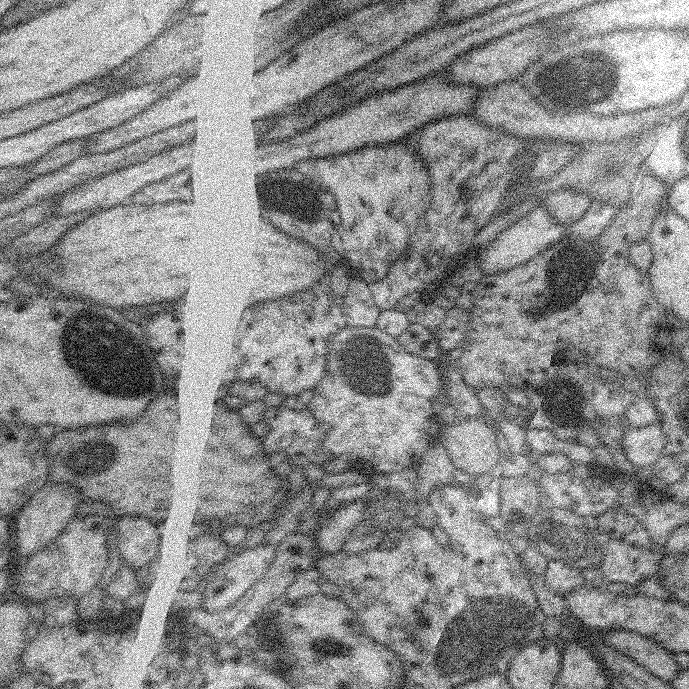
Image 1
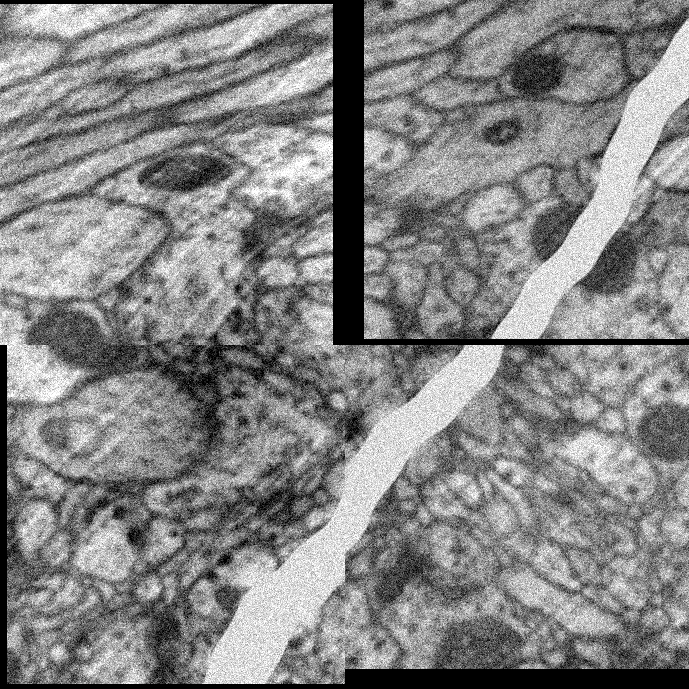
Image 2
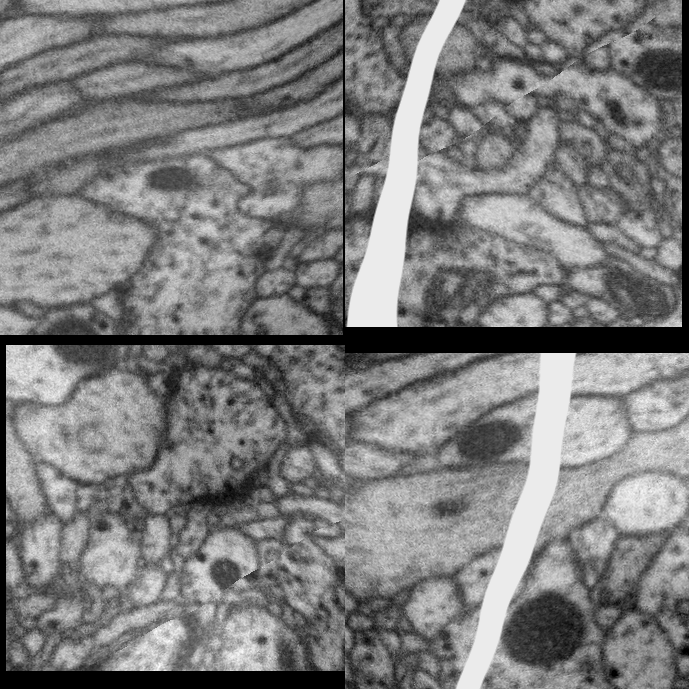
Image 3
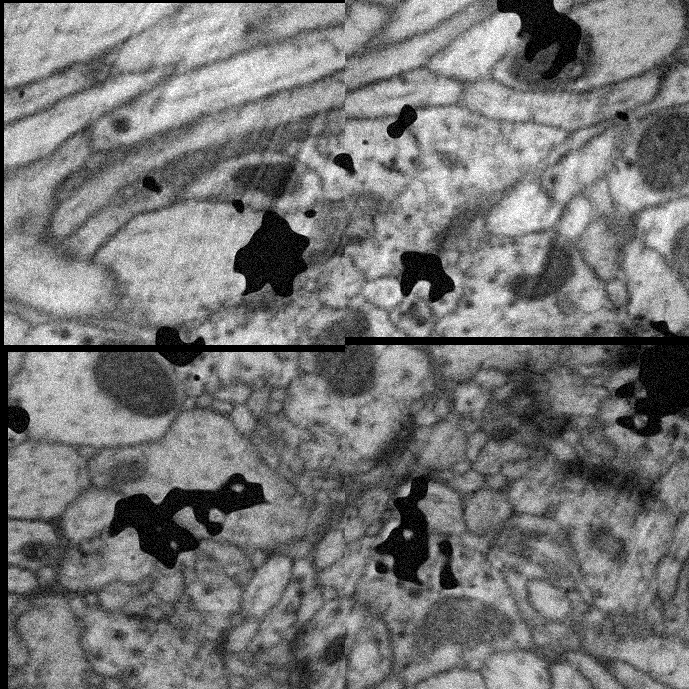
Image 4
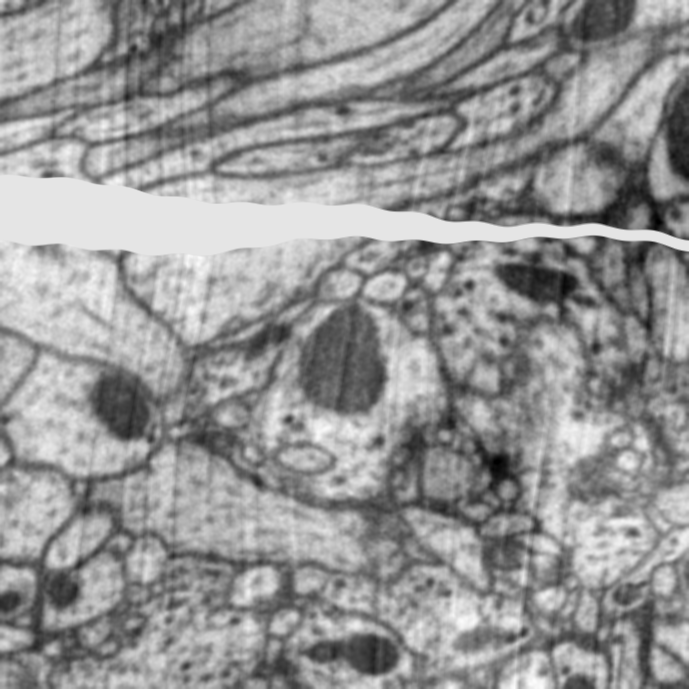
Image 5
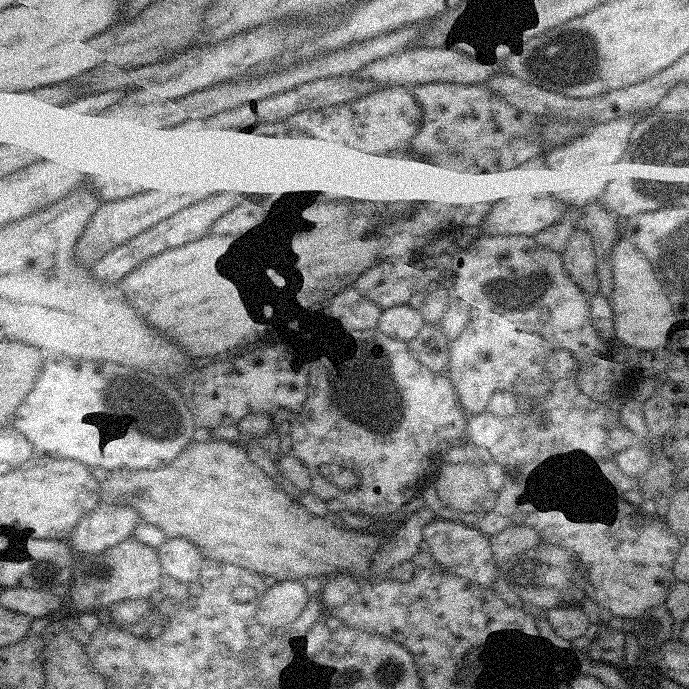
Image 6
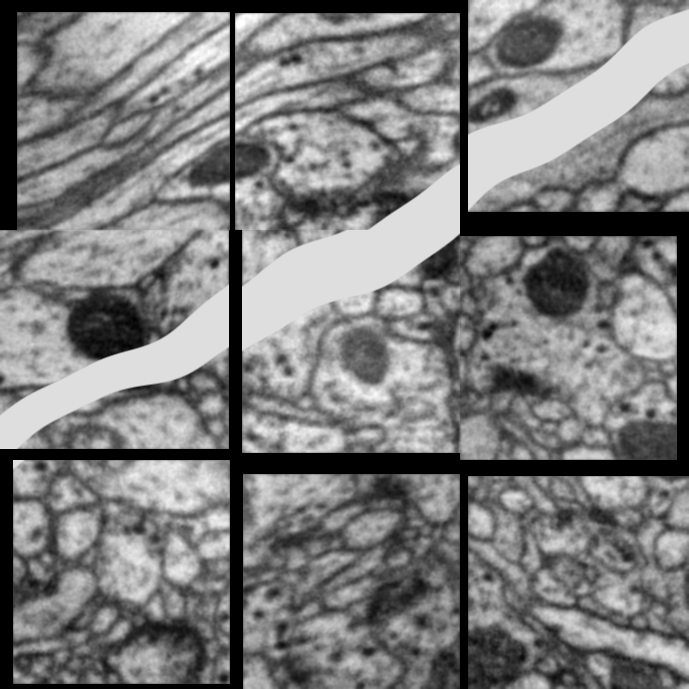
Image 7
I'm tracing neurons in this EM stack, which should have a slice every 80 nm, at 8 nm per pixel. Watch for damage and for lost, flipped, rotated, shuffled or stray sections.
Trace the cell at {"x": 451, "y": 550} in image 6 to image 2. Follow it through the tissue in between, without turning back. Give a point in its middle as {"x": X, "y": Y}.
{"x": 465, "y": 487}

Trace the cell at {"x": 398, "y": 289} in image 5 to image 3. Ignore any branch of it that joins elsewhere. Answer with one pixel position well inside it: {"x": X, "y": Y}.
{"x": 320, "y": 273}

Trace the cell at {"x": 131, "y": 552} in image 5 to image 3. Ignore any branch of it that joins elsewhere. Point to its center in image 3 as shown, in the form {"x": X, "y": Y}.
{"x": 156, "y": 544}

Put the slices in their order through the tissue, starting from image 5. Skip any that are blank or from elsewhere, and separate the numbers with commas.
5, 6, 4, 1, 7, 2, 3

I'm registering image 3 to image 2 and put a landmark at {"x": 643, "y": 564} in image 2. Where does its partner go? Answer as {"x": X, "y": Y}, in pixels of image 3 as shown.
{"x": 654, "y": 202}

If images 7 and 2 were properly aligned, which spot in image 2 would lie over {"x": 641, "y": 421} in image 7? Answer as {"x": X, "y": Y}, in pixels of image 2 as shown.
{"x": 665, "y": 399}

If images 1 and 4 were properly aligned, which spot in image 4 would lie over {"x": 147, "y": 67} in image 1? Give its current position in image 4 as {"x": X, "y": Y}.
{"x": 189, "y": 32}

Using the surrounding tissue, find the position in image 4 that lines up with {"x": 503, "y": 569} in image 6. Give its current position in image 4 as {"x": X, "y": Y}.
{"x": 481, "y": 532}

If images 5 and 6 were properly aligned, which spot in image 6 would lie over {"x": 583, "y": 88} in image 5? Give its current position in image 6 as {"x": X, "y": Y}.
{"x": 550, "y": 122}

